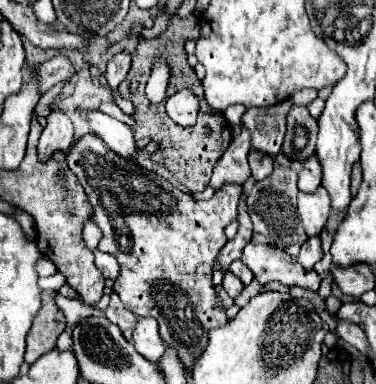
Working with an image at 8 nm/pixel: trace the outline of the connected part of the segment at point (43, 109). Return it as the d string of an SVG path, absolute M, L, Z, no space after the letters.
M69 79L63 80L53 87L51 87L43 96L41 96L37 106L34 109L33 116L36 118L44 117L46 118L51 110L49 105L54 100L54 98L62 91L62 88L67 84Z

